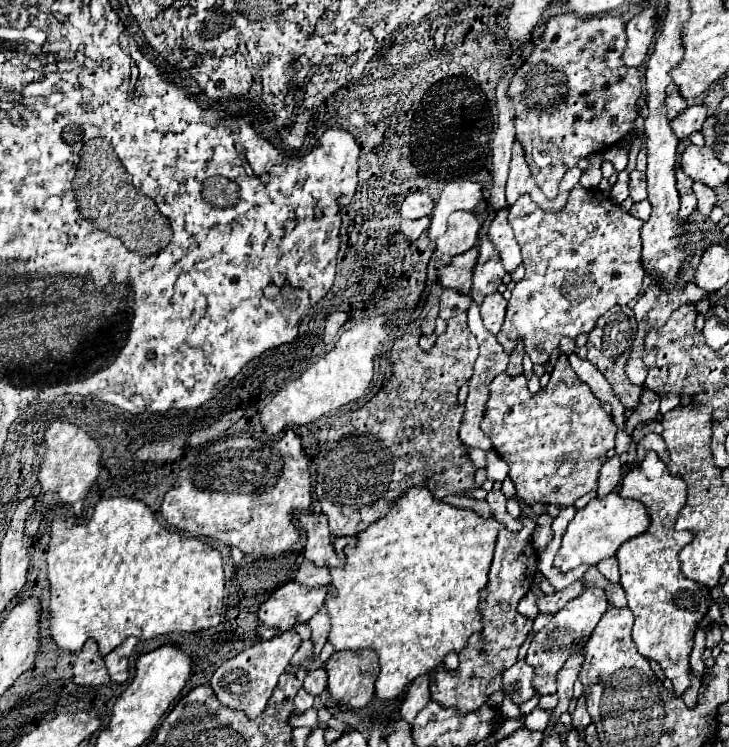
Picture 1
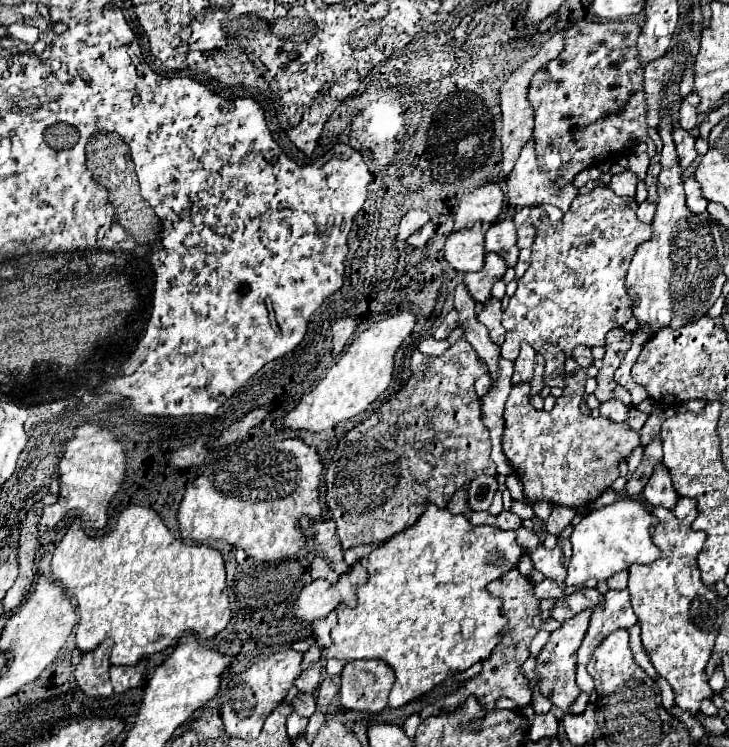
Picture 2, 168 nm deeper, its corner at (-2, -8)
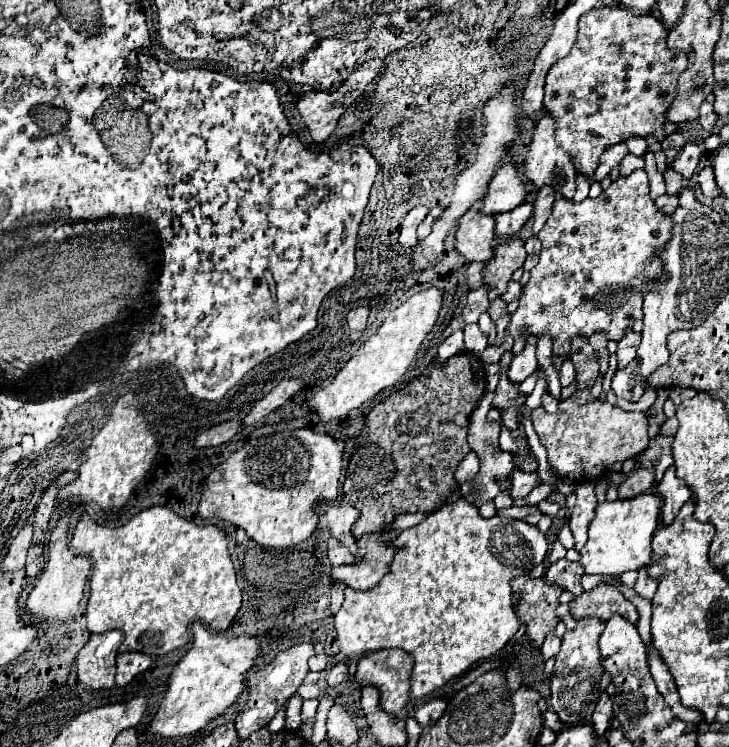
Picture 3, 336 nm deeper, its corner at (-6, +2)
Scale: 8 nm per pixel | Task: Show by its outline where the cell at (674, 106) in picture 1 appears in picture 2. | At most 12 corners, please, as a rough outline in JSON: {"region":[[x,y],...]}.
{"region":[[690,93],[680,107],[680,127],[698,125],[698,95]]}

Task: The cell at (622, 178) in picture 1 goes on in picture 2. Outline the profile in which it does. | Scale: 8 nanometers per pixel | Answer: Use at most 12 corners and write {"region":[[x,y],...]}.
{"region":[[640,143],[628,155],[628,171],[646,179],[650,157]]}

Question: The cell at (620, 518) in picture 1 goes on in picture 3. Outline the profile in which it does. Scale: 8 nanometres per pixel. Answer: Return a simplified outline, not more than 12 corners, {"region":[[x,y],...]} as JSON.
{"region":[[662,499],[604,501],[580,551],[584,574],[652,561]]}

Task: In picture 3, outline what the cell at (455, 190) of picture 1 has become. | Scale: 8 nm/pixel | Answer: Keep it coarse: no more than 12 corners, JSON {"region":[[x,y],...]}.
{"region":[[500,165],[480,201],[480,213],[518,207],[526,197],[522,175]]}

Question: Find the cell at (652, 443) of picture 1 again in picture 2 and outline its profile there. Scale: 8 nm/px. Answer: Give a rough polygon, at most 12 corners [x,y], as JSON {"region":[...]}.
{"region":[[662,463],[644,489],[652,507],[674,509],[678,495]]}

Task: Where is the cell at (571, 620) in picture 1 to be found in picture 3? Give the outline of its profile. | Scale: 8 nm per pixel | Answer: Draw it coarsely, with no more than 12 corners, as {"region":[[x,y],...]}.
{"region":[[576,619],[550,677],[568,725],[588,723],[600,697],[604,621]]}

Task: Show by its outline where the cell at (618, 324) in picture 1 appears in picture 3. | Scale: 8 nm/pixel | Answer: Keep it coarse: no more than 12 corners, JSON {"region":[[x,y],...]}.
{"region":[[626,329],[618,341],[618,371],[634,357],[640,333]]}

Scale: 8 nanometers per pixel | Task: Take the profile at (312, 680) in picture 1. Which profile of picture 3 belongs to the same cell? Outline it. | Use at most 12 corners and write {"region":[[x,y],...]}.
{"region":[[340,661],[328,675],[330,687],[340,685],[348,679],[348,667]]}

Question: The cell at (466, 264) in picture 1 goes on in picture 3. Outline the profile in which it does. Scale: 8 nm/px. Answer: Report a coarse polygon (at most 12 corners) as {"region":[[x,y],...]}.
{"region":[[524,243],[494,247],[484,267],[488,299],[506,291],[526,259]]}

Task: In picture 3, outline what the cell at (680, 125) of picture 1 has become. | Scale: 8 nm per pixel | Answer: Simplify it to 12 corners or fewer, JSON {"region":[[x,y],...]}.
{"region":[[688,141],[678,151],[672,169],[686,179],[698,167],[700,145]]}

